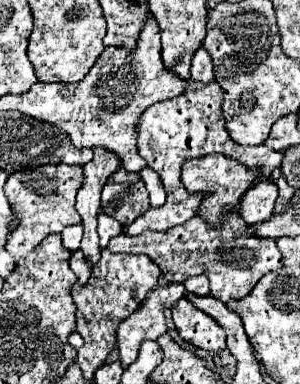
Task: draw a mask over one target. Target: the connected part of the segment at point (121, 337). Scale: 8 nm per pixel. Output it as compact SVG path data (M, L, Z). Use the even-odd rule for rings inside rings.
M182 283L169 284L167 288L153 290L151 296L143 300L143 304L127 316L127 320L121 320L117 324L117 350L119 350L119 362L123 368L127 368L131 362L135 362L139 344L143 340L157 340L161 334L165 334L165 304L171 308L181 296L185 294L185 286Z

